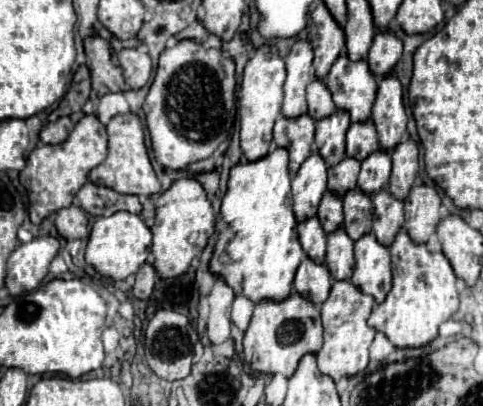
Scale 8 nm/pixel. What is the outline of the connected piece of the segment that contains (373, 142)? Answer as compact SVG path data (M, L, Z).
M368 120L364 124L352 124L346 136L346 156L358 162L366 160L374 150L378 150L378 134L374 124Z

